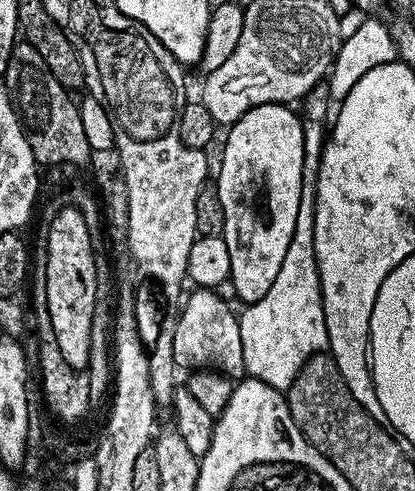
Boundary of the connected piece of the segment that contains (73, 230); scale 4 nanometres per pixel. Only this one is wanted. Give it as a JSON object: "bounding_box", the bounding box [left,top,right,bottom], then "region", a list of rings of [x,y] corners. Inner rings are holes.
{"bounding_box":[45,207,97,371],"region":[[[75,207],[58,208],[53,222],[49,225],[49,238],[45,241],[45,294],[47,295],[47,311],[51,315],[51,327],[55,331],[55,343],[59,343],[59,351],[63,359],[72,369],[81,371],[88,366],[91,355],[91,323],[95,315],[97,302],[97,276],[95,275],[95,259],[91,247],[91,235],[87,231],[87,223],[83,223],[83,215]]]}

